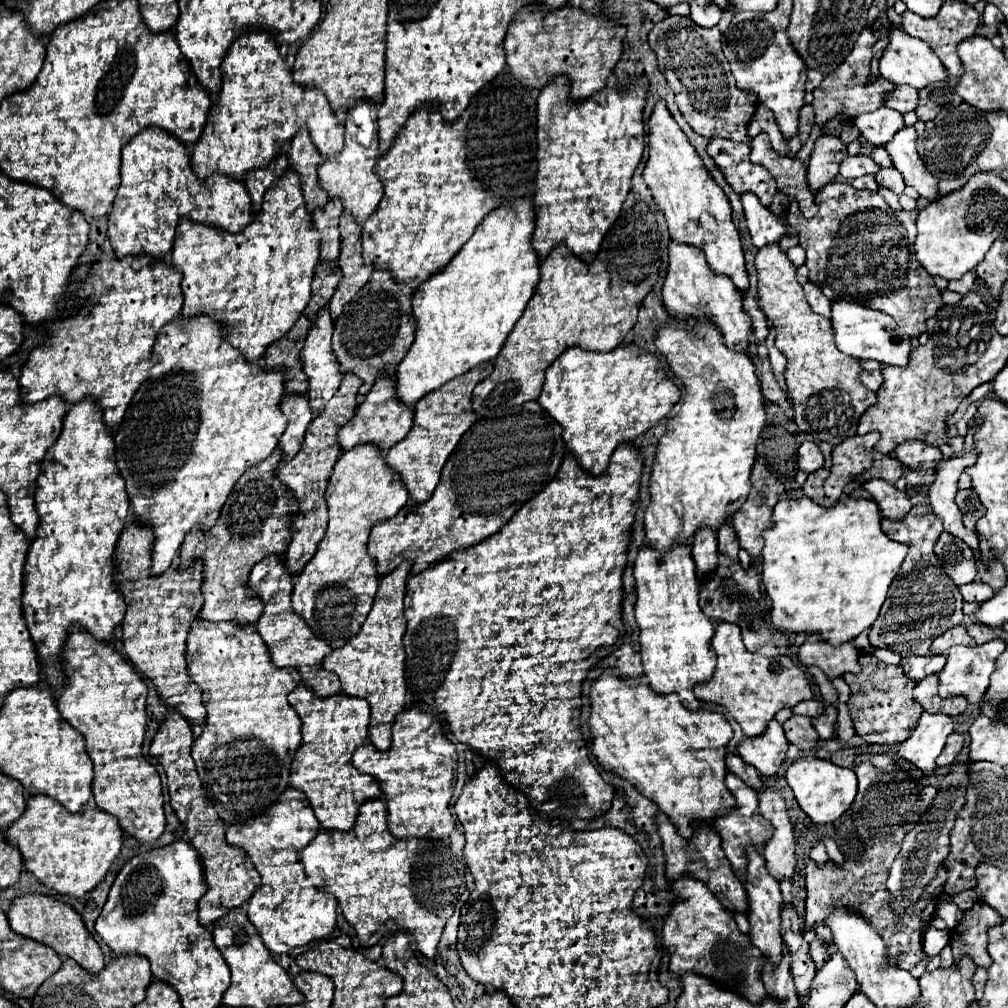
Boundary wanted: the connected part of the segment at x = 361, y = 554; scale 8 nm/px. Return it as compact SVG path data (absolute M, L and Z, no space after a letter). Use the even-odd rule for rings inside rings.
M354 448L354 452L338 458L324 498L328 504L328 528L314 558L294 580L292 608L304 618L316 638L326 640L336 650L358 634L376 596L378 576L374 560L366 556L370 530L374 524L390 520L406 504L408 496L398 476L386 468L380 452L374 452L374 448Z

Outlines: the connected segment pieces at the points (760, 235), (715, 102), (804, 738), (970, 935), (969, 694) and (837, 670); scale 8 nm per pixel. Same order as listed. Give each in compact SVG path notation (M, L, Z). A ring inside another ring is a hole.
M744 192L740 198L742 198L748 230L752 236L752 244L756 248L778 242L786 234L788 228L786 228L784 218L776 216L770 208L762 206L758 202L758 196L754 196L752 192Z
M666 16L660 20L648 34L648 44L658 56L658 66L664 72L672 92L676 94L676 104L684 116L684 120L692 126L696 134L702 134L704 138L728 138L734 142L748 142L746 128L748 122L756 110L758 96L752 90L742 90L736 86L736 80L730 72L730 66L726 64L726 56L722 52L722 34L714 28L700 28L692 18L688 16Z
M790 716L784 724L782 724L784 732L786 732L786 738L788 742L792 744L798 744L802 750L810 750L814 748L818 736L814 734L812 730L812 724L810 724L810 718L808 716Z
M976 902L974 908L964 912L962 922L952 930L952 952L958 962L964 954L968 954L976 966L990 966L990 956L986 952L988 946L988 928L1000 924L1002 916L988 906L986 902Z
M990 640L988 644L980 644L980 646L952 646L948 650L948 658L946 658L946 666L940 670L938 678L940 678L940 686L938 686L938 694L942 698L948 696L966 696L970 704L978 704L984 696L984 692L988 690L990 684L990 674L996 668L996 658L998 654L1002 654L1006 648L1006 644L1002 640Z
M810 634L800 646L798 658L806 666L820 666L828 678L842 676L844 672L860 672L858 650L852 642L832 646L820 638L820 634Z

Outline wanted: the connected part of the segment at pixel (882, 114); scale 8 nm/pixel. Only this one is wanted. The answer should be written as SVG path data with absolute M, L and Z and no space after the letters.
M882 106L874 112L856 116L854 126L870 144L886 144L886 140L890 140L894 132L898 132L898 128L904 126L904 120L900 112L894 112L892 108Z

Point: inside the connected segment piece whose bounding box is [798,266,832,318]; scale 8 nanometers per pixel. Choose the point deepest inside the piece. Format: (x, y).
(820, 304)

